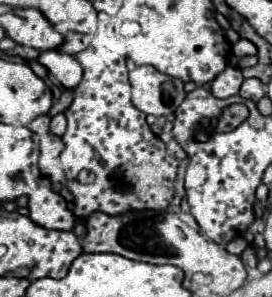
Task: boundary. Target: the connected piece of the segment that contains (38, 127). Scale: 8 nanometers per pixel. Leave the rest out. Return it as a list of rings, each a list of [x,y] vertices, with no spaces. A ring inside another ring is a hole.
[[[39,115],[35,121],[31,121],[27,127],[33,131],[33,133],[37,133],[37,135],[47,135],[49,133],[49,121],[51,121],[51,117],[49,115]]]

